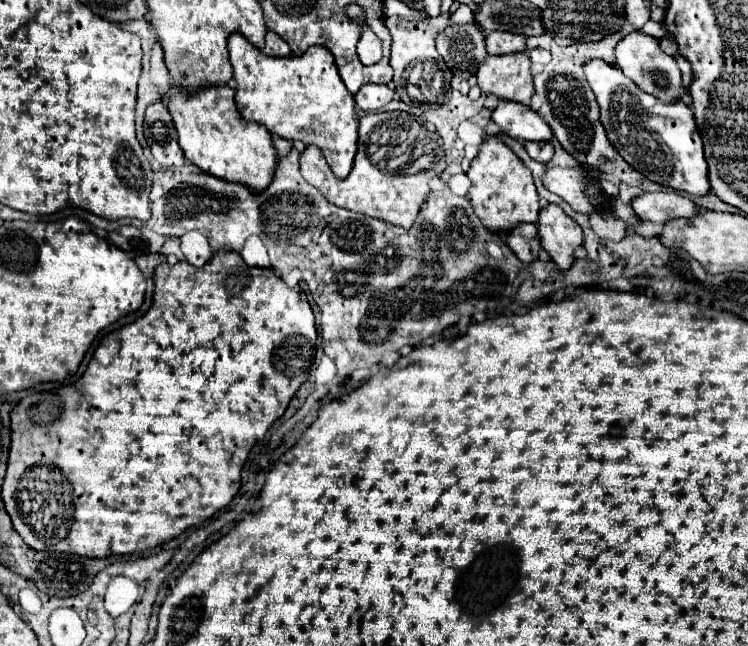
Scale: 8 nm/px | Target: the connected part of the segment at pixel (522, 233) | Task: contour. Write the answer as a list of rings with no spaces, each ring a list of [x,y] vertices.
[[[519,225],[507,233],[507,245],[511,251],[523,261],[531,263],[539,257],[541,251],[541,237],[535,225]]]

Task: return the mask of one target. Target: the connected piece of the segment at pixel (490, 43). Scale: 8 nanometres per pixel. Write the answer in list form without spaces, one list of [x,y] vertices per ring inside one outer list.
[[[493,31],[485,37],[487,43],[487,53],[489,55],[509,55],[509,53],[519,53],[525,51],[525,37],[515,35],[515,33],[505,33],[505,31]]]

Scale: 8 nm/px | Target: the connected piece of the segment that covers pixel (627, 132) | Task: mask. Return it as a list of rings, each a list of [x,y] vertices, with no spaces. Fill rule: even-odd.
[[[601,59],[589,61],[585,65],[585,75],[601,107],[601,123],[609,141],[633,169],[675,191],[685,191],[697,197],[709,193],[711,185],[707,177],[703,141],[691,107],[687,107],[683,101],[657,101],[653,95],[643,93],[633,81],[629,81],[621,69],[607,65]]]

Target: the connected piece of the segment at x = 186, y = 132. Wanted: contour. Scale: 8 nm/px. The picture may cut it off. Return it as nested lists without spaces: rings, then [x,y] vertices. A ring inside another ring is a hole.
[[[227,85],[215,89],[201,89],[191,97],[179,89],[169,91],[169,113],[179,133],[179,145],[193,165],[223,181],[241,183],[253,193],[263,193],[273,181],[277,169],[277,151],[271,133],[259,123],[245,123],[235,105],[235,91]]]

